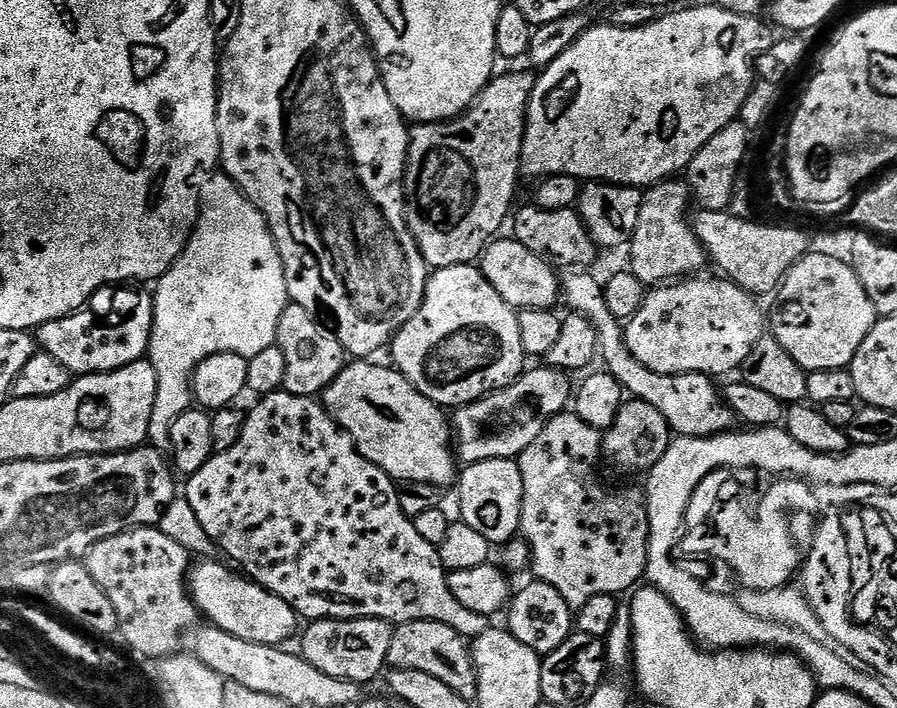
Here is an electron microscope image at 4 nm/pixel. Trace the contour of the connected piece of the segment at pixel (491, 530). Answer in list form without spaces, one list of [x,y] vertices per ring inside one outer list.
[[[490,458],[486,462],[474,462],[459,473],[460,516],[470,530],[478,530],[489,545],[503,546],[520,532],[520,515],[524,501],[522,470],[515,459]]]

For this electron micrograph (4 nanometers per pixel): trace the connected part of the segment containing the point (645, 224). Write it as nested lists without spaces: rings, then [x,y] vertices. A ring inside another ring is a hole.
[[[653,186],[644,192],[644,201],[640,207],[640,221],[638,226],[634,230],[632,235],[632,242],[630,245],[630,251],[632,251],[632,264],[630,264],[630,270],[634,273],[645,286],[663,286],[669,282],[679,282],[685,278],[695,277],[704,268],[704,260],[706,264],[706,253],[704,250],[704,245],[700,243],[700,240],[696,236],[696,230],[693,221],[690,219],[690,212],[688,216],[688,200],[690,204],[690,192],[687,187],[681,186],[681,188],[664,188],[668,186]]]

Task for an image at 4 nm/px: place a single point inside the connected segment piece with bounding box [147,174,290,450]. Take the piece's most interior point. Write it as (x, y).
(227, 292)

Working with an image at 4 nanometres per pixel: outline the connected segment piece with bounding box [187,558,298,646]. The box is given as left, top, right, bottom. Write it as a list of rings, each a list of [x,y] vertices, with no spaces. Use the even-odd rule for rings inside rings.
[[[208,558],[191,569],[187,579],[188,590],[197,609],[209,625],[234,634],[246,642],[283,645],[296,632],[298,614],[282,598],[265,590],[256,581],[245,578],[239,571],[233,570],[227,563],[215,564]]]

